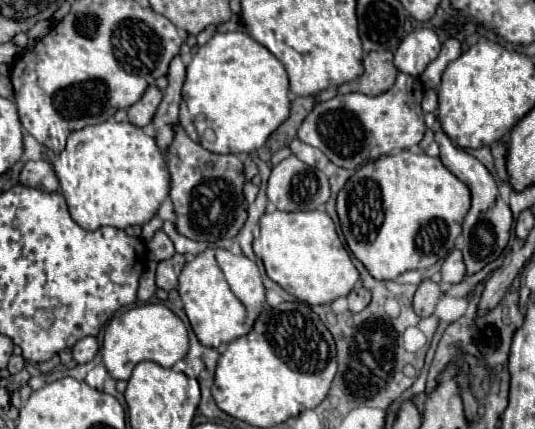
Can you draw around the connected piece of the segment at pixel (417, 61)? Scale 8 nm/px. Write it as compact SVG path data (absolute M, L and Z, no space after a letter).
M415 28L401 40L395 52L395 66L405 74L419 76L429 66L429 62L437 58L439 50L439 36L431 28Z

